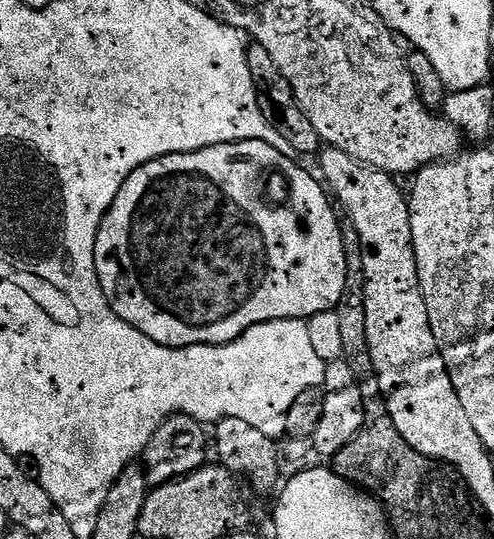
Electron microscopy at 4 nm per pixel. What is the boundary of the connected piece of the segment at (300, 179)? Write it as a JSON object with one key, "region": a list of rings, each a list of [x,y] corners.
{"region":[[[244,139],[238,143],[211,145],[207,149],[191,153],[171,153],[135,169],[131,177],[123,181],[123,189],[119,189],[111,209],[103,217],[95,241],[95,269],[103,293],[109,298],[109,304],[113,306],[115,314],[127,321],[127,325],[139,329],[139,333],[151,337],[151,341],[155,341],[161,347],[214,347],[220,343],[235,341],[247,329],[260,323],[270,323],[276,319],[308,321],[315,313],[334,310],[345,292],[345,278],[349,272],[341,236],[341,223],[339,218],[337,219],[338,212],[322,180],[316,174],[313,176],[311,172],[304,171],[296,163],[296,158],[288,158],[293,157],[267,145],[262,139]]]}

